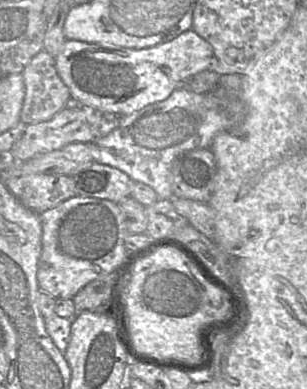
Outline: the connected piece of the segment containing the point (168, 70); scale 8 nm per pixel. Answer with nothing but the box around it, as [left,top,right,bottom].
[55,29,213,116]

